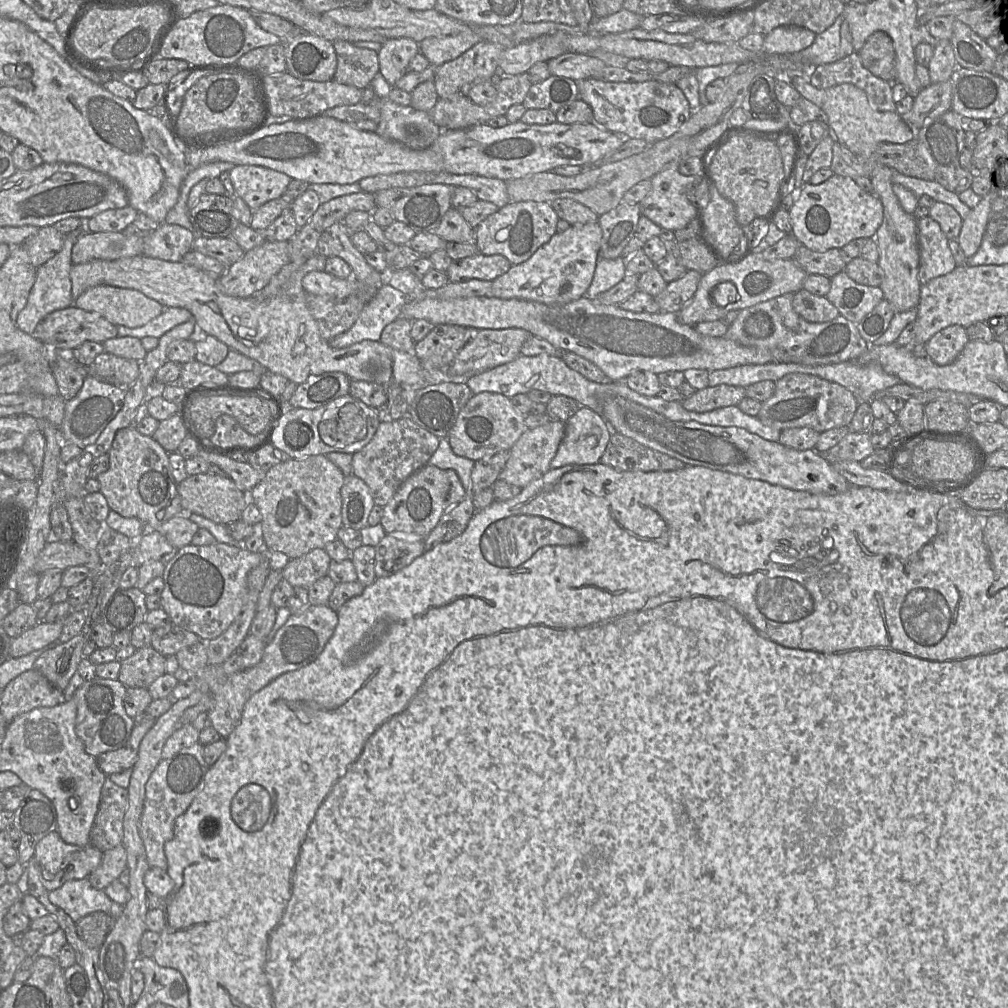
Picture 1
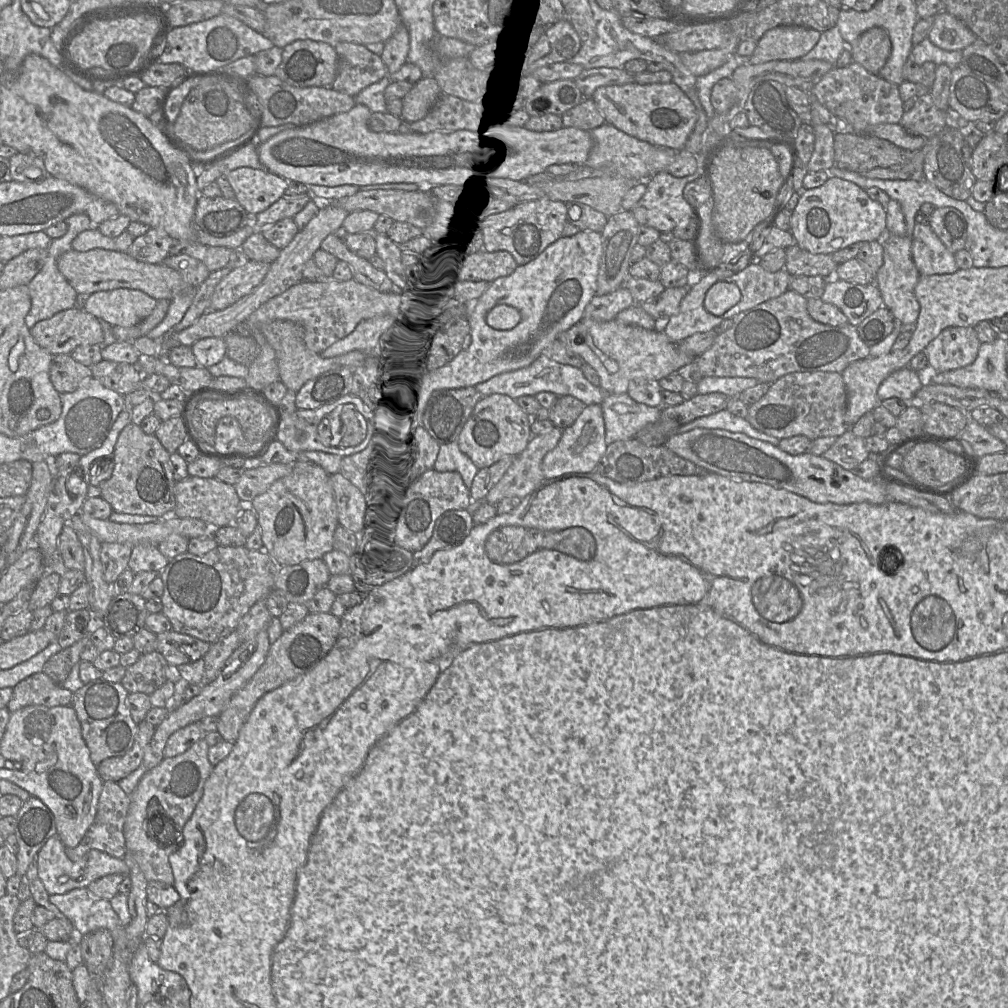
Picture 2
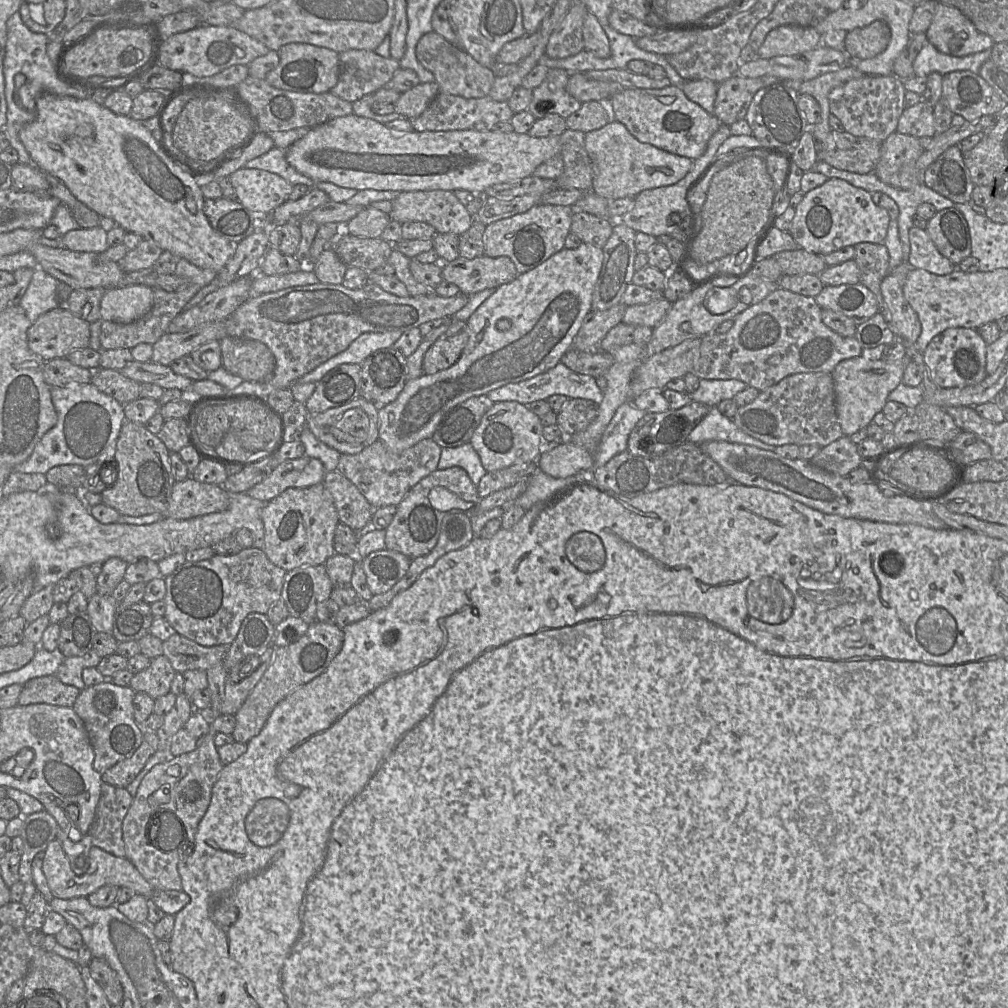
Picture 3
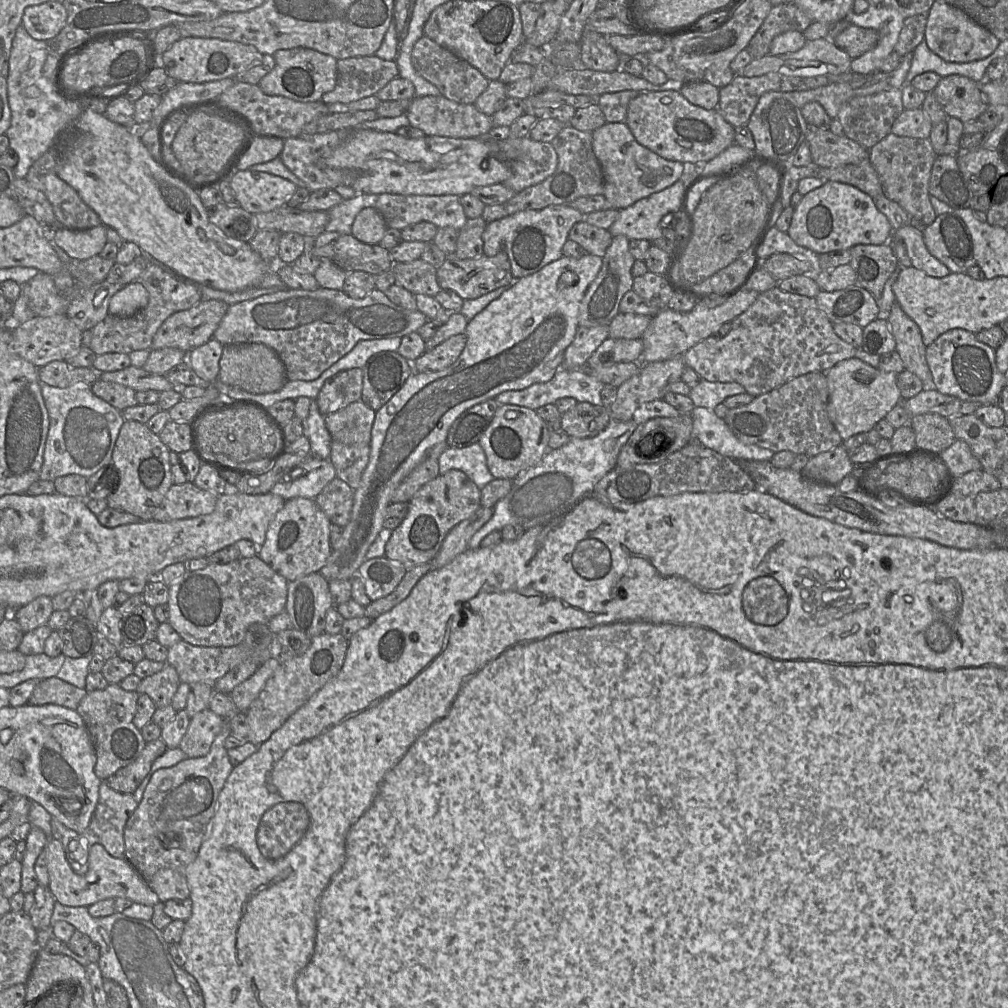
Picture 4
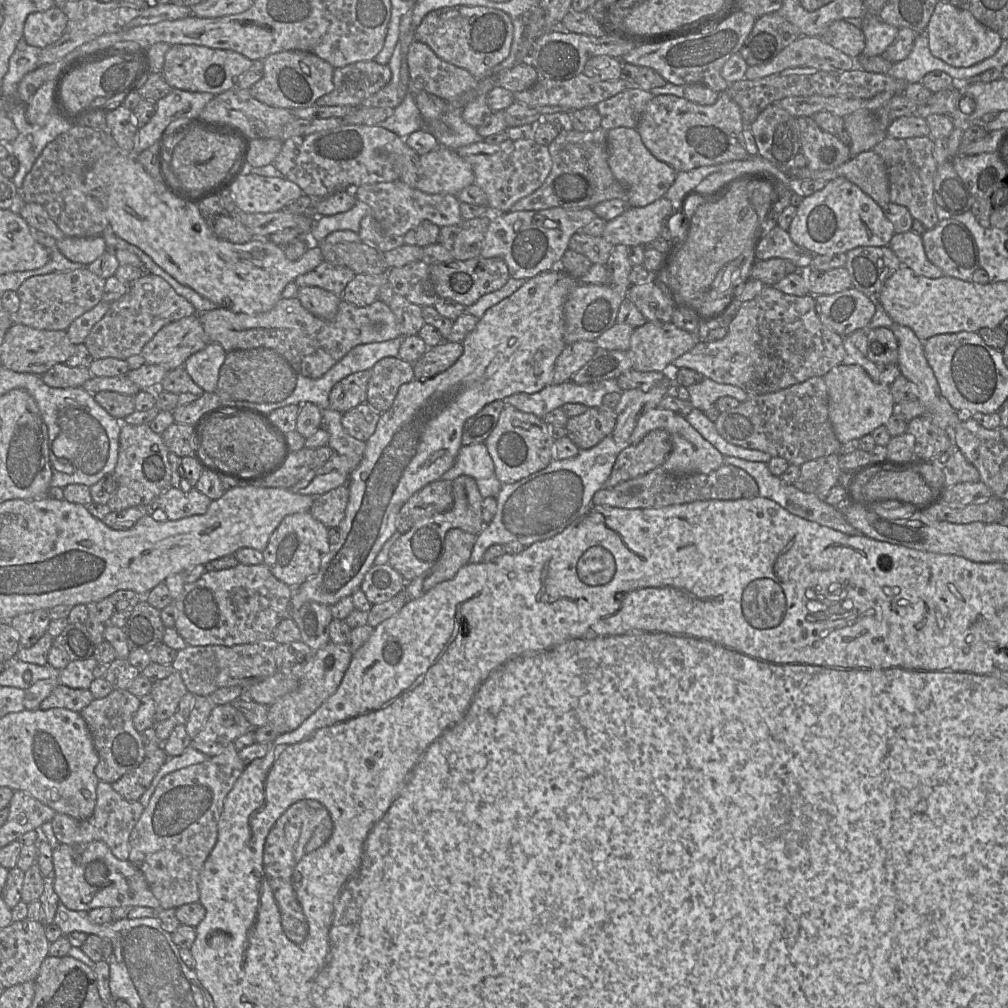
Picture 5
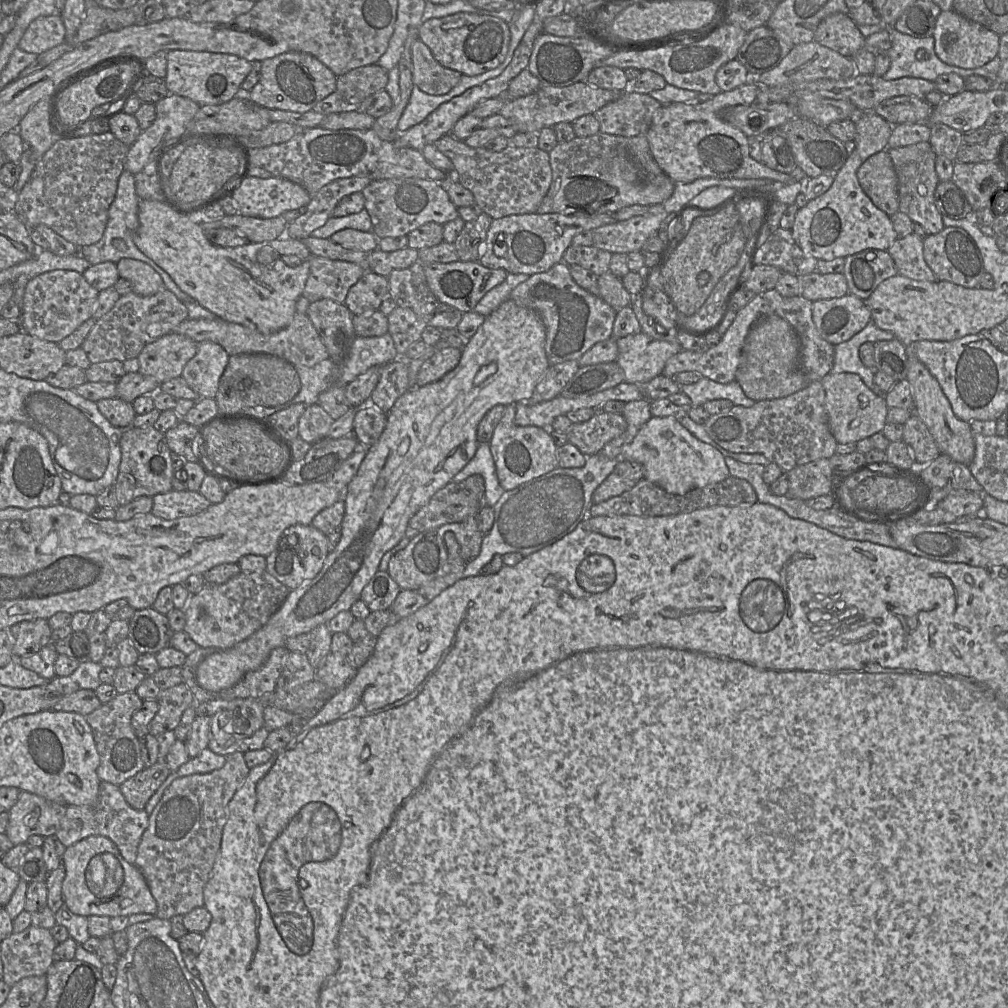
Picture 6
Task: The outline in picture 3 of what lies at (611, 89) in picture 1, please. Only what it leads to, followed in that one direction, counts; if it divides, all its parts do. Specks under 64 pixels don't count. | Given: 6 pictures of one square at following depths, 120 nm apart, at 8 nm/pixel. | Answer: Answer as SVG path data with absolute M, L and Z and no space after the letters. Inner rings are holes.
M672 84L661 89L624 88L613 94L605 104L612 110L615 120L622 123L639 142L693 161L703 155L709 139L722 124L714 114L707 113L689 100L680 87Z

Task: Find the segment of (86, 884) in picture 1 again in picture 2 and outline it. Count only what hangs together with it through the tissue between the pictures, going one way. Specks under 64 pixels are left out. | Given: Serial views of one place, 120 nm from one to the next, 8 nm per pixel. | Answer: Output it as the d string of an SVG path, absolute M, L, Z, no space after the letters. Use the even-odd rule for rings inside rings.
M76 888L65 894L49 895L55 905L72 923L76 936L83 936L97 929L108 930L113 939L124 930L111 903L93 895L86 888Z

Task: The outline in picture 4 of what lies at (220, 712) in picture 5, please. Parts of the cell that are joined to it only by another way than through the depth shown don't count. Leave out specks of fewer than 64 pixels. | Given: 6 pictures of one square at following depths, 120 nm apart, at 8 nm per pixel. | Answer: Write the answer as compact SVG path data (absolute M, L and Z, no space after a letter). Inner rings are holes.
M210 709L197 713L190 719L189 727L179 744L179 748L188 758L207 755L224 724L225 720Z

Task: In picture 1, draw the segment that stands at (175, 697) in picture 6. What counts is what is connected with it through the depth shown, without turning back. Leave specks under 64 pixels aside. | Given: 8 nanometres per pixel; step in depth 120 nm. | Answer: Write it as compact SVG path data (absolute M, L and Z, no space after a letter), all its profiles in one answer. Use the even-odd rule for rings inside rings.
M151 645L138 648L120 662L118 680L127 688L147 688L166 673L166 656Z

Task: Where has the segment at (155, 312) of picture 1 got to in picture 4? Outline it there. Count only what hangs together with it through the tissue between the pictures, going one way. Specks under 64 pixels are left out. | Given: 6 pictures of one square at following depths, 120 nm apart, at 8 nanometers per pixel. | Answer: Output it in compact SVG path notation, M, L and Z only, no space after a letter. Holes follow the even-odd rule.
M133 281L117 291L110 299L108 312L128 317L143 309L149 300L148 291L138 281Z

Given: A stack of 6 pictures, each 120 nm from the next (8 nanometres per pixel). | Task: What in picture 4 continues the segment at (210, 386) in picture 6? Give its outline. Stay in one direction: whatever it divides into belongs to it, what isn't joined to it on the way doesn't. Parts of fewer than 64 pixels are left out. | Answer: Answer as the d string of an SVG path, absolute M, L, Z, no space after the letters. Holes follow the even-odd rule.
M211 338L203 345L190 350L186 354L186 362L200 378L213 384L218 377L222 351L223 345Z

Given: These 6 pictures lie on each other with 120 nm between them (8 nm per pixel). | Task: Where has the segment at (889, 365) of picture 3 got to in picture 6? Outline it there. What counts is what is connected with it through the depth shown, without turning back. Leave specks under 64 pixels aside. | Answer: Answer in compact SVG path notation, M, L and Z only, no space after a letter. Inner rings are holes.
M828 373L820 382L825 391L825 409L830 432L839 444L857 443L882 432L889 410L886 400L872 392L854 373Z

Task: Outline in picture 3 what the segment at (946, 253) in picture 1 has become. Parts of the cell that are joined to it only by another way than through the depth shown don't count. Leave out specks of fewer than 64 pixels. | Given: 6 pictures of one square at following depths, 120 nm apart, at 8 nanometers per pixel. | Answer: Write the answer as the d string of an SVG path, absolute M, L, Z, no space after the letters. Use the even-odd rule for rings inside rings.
M913 226L909 231L909 238L908 264L911 268L924 269L937 275L949 274L957 268L939 252L925 229Z

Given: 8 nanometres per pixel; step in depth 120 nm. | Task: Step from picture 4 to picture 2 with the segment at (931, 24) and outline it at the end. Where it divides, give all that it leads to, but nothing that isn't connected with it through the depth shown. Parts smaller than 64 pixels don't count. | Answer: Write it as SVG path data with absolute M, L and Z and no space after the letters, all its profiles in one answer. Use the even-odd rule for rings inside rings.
M947 11L935 16L928 38L934 45L947 51L962 51L977 39L964 23Z

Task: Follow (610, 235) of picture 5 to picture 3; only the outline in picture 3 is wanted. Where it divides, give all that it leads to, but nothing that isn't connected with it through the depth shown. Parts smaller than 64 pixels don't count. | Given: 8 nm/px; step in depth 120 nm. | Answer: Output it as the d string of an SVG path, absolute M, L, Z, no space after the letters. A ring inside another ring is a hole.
M721 124L719 129L709 139L703 155L693 161L692 168L683 179L670 186L658 187L640 192L635 197L632 209L624 214L618 221L624 223L635 232L643 232L656 238L660 235L669 235L670 231L672 231L672 226L677 226L676 224L672 225L671 218L680 218L681 220L687 221L691 211L689 203L687 202L687 192L690 189L690 183L696 178L699 172L707 166L708 162L716 157L718 148L730 135L729 126Z

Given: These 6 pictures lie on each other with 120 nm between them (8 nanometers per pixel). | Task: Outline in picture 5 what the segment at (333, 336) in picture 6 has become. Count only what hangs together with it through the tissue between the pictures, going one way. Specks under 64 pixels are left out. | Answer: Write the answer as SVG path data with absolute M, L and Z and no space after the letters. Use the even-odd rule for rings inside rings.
M300 287L297 298L310 313L324 320L332 320L342 298L319 287Z

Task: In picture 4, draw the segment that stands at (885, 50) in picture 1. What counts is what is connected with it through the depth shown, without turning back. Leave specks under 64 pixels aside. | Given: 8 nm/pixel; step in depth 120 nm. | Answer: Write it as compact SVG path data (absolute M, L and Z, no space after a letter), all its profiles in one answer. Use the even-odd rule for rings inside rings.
M850 24L834 39L834 44L856 59L874 49L880 40L880 34L873 28L864 28Z

